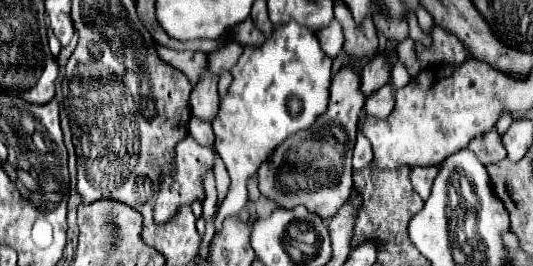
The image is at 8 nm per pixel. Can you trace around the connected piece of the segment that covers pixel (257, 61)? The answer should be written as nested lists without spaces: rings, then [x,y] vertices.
[[[288,21],[284,25],[274,25],[272,37],[268,37],[264,41],[264,45],[260,47],[244,47],[244,53],[238,57],[238,63],[232,67],[232,83],[226,91],[226,95],[220,99],[220,107],[218,113],[212,119],[212,131],[214,131],[214,145],[216,151],[220,153],[228,173],[230,173],[230,186],[228,193],[216,215],[214,221],[214,233],[218,233],[222,229],[222,223],[226,217],[238,215],[246,205],[248,200],[247,182],[256,173],[256,169],[268,161],[274,153],[276,147],[280,147],[290,135],[308,129],[314,125],[314,121],[326,111],[328,107],[328,89],[330,89],[330,65],[332,59],[320,49],[320,43],[316,39],[316,35],[294,23]]]

